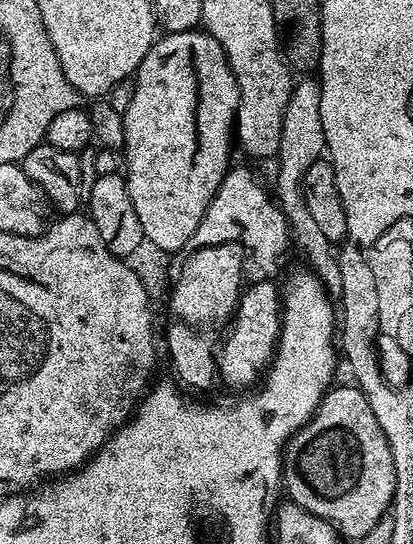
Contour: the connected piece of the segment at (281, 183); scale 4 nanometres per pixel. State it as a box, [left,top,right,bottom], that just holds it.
[276,77,342,297]

